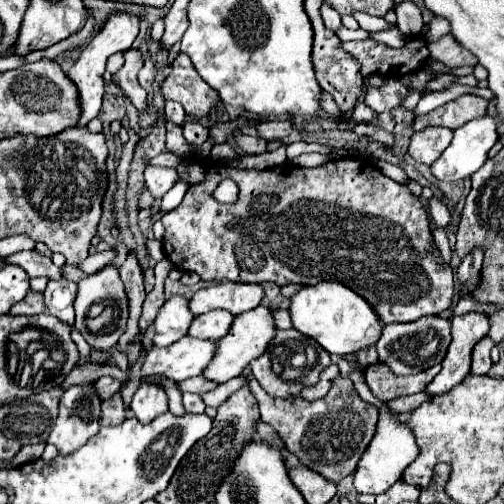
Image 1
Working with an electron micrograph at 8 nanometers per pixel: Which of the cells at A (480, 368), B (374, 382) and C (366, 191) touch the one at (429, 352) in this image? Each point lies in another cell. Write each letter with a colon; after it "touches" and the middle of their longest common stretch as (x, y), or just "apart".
A: apart
B: touches (407, 375)
C: touches (412, 320)

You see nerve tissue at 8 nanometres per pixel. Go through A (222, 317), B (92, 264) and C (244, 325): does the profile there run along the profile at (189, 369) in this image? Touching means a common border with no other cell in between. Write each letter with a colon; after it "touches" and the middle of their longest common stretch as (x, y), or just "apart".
A: touches (202, 338)
B: apart
C: touches (212, 358)

